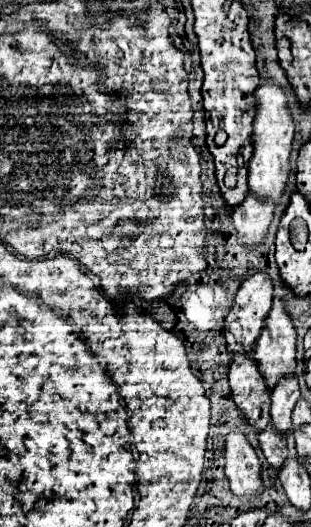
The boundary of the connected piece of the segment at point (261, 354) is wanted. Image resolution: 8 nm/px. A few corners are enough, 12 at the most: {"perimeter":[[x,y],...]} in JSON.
{"perimeter":[[275,298],[253,352],[269,388],[295,372],[293,318]]}

